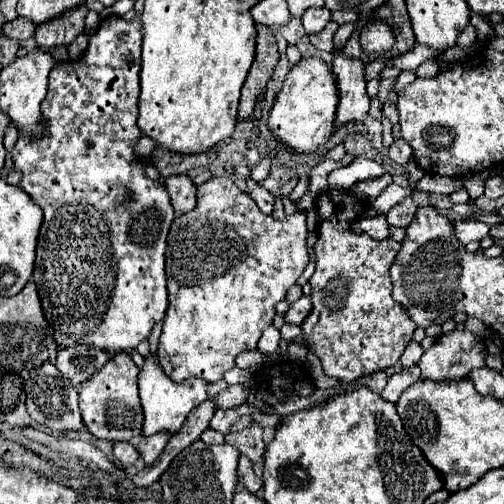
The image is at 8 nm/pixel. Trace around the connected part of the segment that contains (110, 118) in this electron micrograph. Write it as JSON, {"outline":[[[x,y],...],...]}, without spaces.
{"outline":[[[108,16],[100,22],[100,28],[90,36],[88,48],[80,60],[74,62],[56,62],[50,72],[50,86],[48,94],[42,100],[42,122],[46,124],[42,138],[38,140],[26,140],[26,136],[18,136],[14,148],[12,148],[12,164],[18,168],[24,178],[20,188],[30,194],[30,198],[44,210],[44,222],[38,236],[38,248],[36,248],[36,268],[32,274],[32,280],[38,286],[42,308],[46,312],[46,320],[54,328],[54,338],[60,348],[72,346],[76,342],[92,344],[96,348],[108,350],[110,354],[116,352],[130,352],[136,348],[144,338],[148,338],[152,326],[156,320],[164,318],[164,312],[168,308],[168,292],[166,292],[166,276],[164,276],[164,248],[166,248],[166,236],[170,230],[170,224],[174,220],[174,208],[170,204],[170,196],[166,194],[166,186],[158,180],[150,180],[144,174],[144,164],[134,156],[134,144],[138,142],[138,136],[142,136],[142,130],[138,128],[138,90],[140,90],[140,48],[142,48],[142,24],[136,18],[122,20],[118,16]]]}

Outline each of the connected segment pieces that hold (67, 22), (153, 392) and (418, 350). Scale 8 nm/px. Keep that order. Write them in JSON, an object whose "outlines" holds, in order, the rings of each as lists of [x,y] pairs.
{"outlines":[[[[86,4],[72,8],[70,12],[64,12],[58,16],[58,20],[48,20],[46,24],[40,24],[36,28],[36,40],[38,48],[48,52],[54,46],[68,46],[76,36],[84,32],[84,18],[86,18]]],[[[148,354],[144,358],[144,366],[140,370],[140,376],[138,376],[138,388],[140,388],[140,400],[142,400],[142,408],[144,408],[144,430],[142,430],[142,436],[152,436],[156,432],[178,432],[182,428],[182,422],[186,420],[186,416],[198,406],[202,404],[208,394],[208,384],[204,380],[186,380],[182,384],[176,384],[172,382],[162,366],[156,362],[156,358],[152,354]]],[[[412,340],[406,348],[404,348],[404,354],[400,356],[400,362],[402,362],[402,366],[404,368],[410,368],[410,366],[414,366],[418,360],[420,360],[420,356],[422,356],[422,346],[416,342],[416,340]]]]}

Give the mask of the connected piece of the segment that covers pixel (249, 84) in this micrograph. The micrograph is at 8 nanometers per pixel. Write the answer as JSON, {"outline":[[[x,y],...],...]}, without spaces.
{"outline":[[[262,24],[256,26],[258,28],[258,42],[256,42],[256,58],[252,62],[252,68],[248,72],[248,78],[244,82],[242,88],[242,96],[240,96],[240,110],[238,110],[238,118],[240,120],[248,120],[256,108],[256,102],[260,98],[260,94],[264,92],[276,64],[278,64],[278,48],[276,48],[276,38],[274,32]]]}

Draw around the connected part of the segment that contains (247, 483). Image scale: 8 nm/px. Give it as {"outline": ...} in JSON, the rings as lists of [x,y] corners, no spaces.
{"outline":[[[246,456],[238,458],[238,482],[252,494],[256,494],[262,488],[262,480],[254,474],[252,462]]]}

